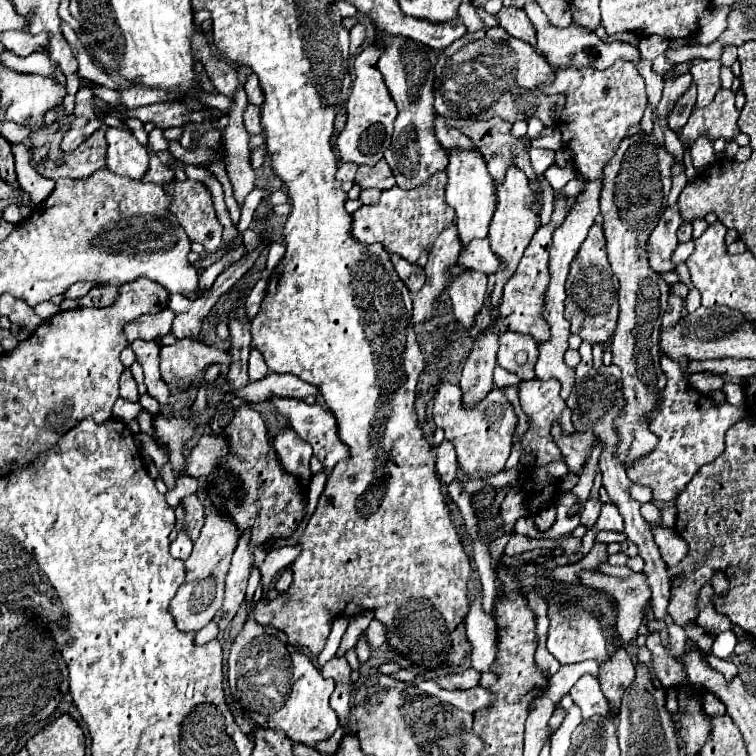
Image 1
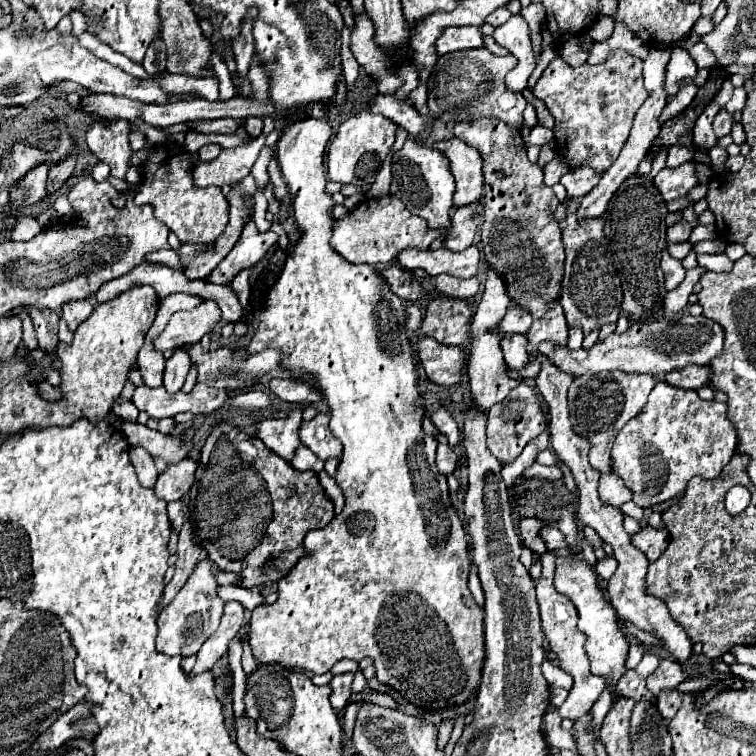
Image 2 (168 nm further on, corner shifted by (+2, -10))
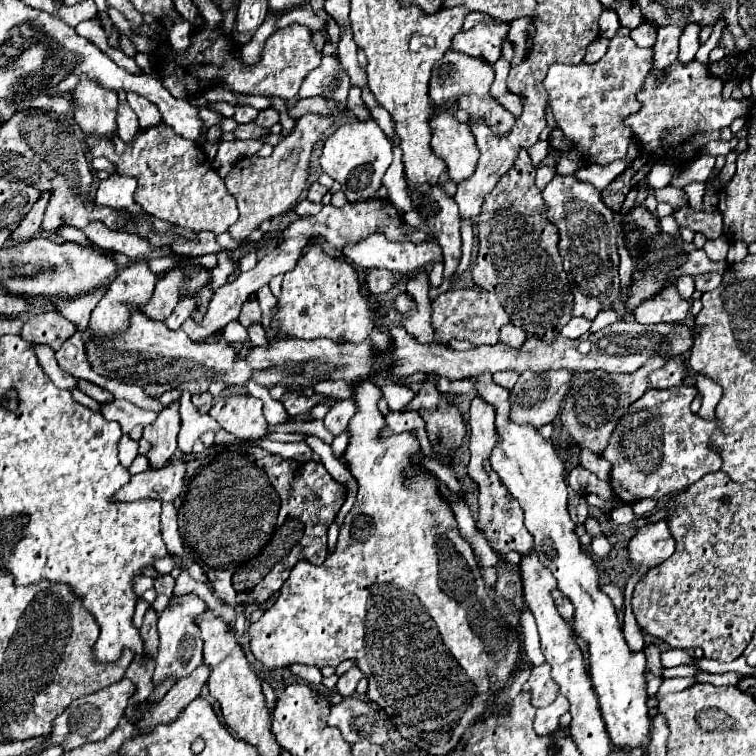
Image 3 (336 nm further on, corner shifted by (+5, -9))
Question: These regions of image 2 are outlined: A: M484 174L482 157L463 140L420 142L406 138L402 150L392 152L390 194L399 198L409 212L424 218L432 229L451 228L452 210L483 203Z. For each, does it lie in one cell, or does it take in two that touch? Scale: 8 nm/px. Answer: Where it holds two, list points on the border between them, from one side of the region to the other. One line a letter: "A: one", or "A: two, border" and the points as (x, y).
A: two, border (429, 144), (446, 159), (449, 170), (454, 178), (453, 209)

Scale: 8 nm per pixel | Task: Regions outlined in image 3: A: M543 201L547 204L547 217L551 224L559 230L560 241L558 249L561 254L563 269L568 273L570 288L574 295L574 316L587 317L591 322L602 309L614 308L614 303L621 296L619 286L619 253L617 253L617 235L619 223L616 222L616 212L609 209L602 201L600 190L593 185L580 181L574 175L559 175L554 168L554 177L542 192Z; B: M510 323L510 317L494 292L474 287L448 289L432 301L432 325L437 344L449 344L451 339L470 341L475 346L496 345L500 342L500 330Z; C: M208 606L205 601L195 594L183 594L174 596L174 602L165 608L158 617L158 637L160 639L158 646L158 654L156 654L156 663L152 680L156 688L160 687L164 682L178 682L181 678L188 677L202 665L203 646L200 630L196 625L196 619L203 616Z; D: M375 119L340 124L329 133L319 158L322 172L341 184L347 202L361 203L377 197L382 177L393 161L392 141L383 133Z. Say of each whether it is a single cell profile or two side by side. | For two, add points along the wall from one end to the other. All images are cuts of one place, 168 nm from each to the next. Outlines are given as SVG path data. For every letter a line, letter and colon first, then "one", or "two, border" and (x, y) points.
A: one
B: one
C: one
D: one

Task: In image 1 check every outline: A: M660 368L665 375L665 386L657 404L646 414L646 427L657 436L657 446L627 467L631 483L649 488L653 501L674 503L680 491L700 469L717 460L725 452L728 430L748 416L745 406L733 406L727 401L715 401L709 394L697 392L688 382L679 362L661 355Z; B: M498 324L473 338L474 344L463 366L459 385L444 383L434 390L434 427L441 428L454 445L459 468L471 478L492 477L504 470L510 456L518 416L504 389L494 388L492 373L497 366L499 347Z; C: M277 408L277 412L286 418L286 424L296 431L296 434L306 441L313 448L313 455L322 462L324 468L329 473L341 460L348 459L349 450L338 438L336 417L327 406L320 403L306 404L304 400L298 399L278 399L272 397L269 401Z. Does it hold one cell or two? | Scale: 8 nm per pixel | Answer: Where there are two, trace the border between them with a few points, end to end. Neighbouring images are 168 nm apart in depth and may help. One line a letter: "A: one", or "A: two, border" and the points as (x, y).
A: one
B: two, border (459, 385), (461, 391), (460, 401), (466, 407), (473, 407), (494, 388)
C: one

